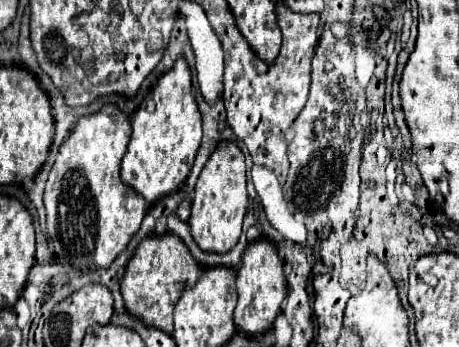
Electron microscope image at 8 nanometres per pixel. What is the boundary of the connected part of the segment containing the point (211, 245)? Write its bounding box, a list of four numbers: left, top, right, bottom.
[188,141,248,253]

